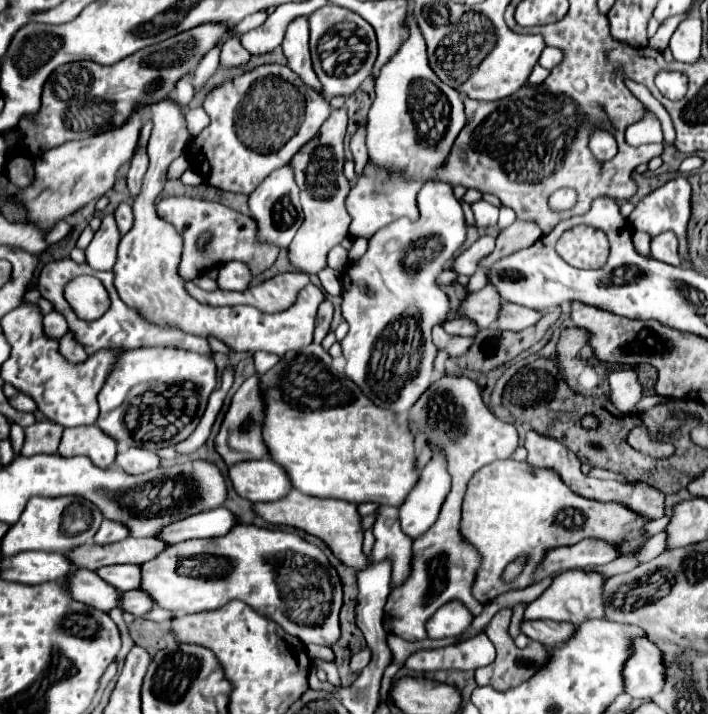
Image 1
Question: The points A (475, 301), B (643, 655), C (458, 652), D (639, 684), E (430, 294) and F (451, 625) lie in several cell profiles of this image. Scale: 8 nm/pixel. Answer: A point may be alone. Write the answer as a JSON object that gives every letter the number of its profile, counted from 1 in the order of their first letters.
{"A":1,"B":2,"C":3,"D":2,"E":4,"F":5}

